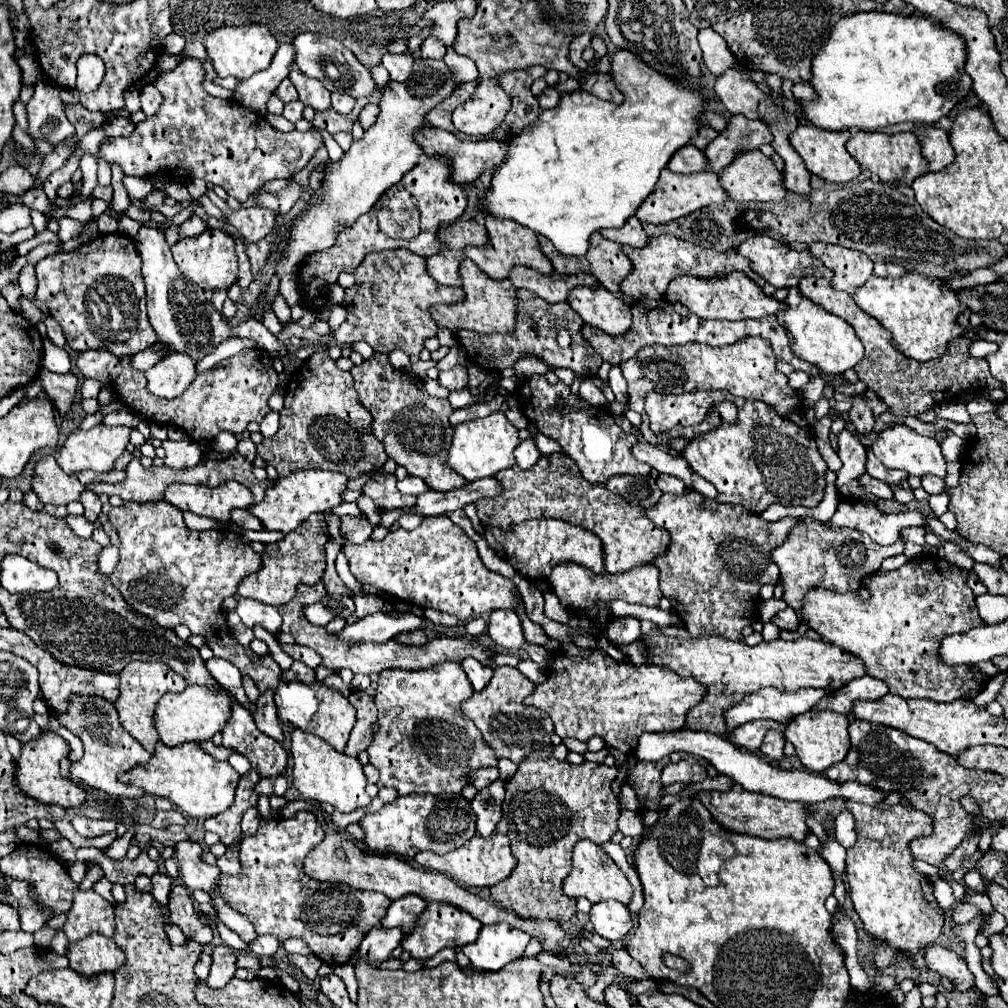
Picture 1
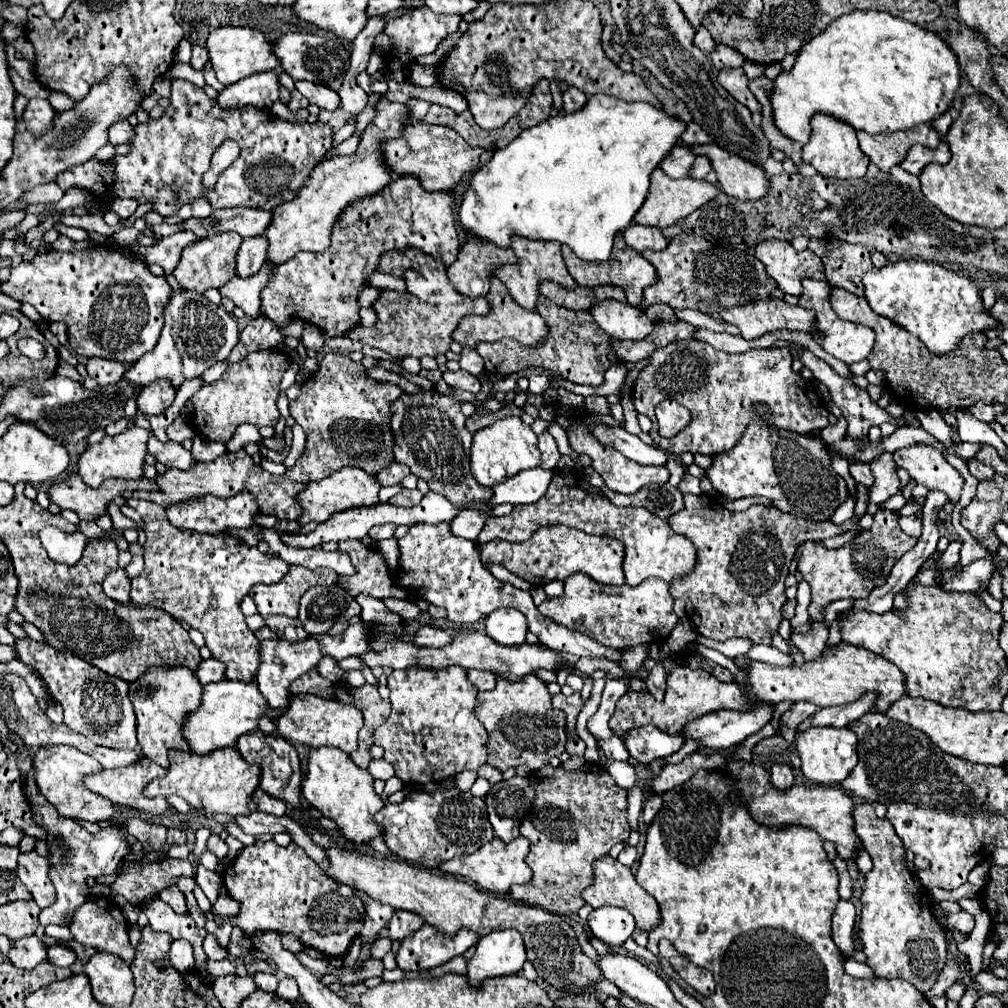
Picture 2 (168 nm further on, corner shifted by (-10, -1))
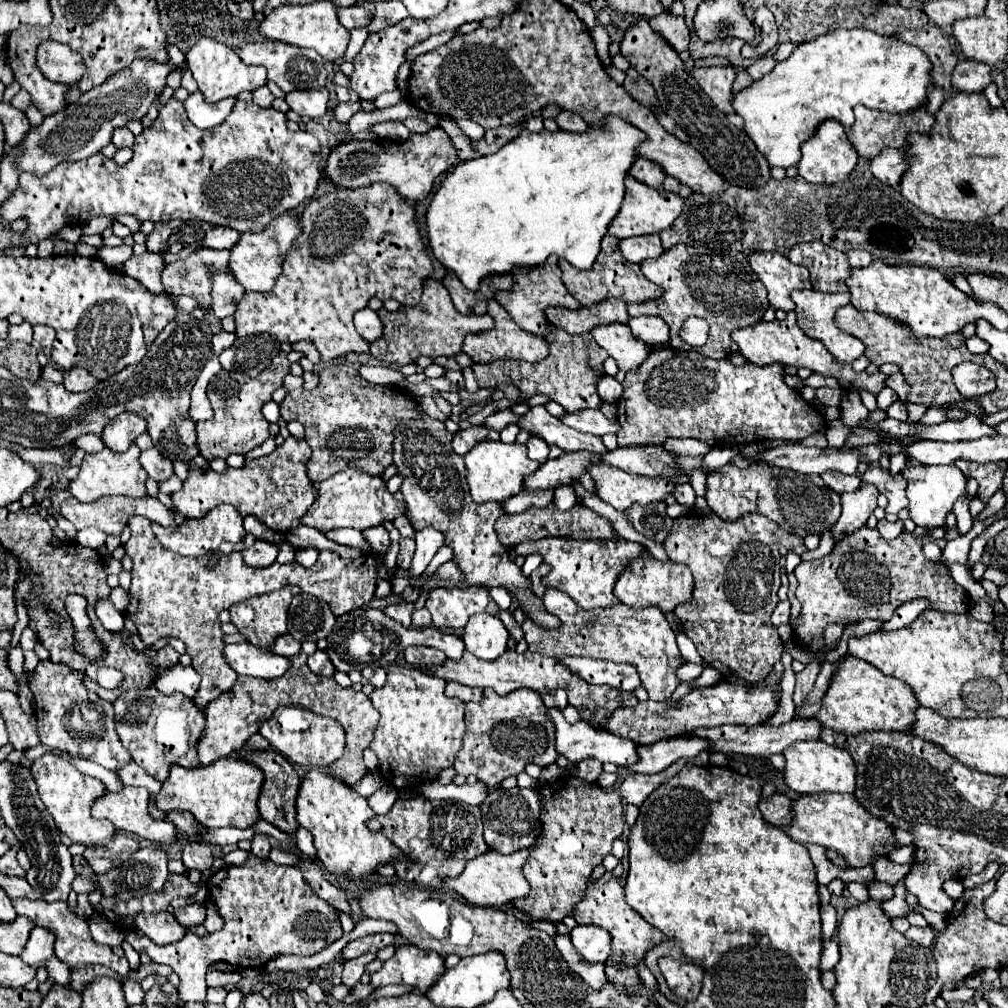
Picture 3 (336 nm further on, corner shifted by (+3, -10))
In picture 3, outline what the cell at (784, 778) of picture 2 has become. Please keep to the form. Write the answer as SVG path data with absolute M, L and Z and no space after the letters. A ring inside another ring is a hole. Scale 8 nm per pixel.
M773 792L771 796L765 796L759 800L759 810L763 814L763 818L769 822L769 824L775 824L775 826L787 826L787 822L791 820L791 812L789 812L789 798L785 794L779 794L779 792Z

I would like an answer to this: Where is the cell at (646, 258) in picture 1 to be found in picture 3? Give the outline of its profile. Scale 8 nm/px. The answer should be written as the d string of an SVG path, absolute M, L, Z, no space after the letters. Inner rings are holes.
M679 244L665 250L659 258L643 260L641 270L647 280L663 288L663 296L641 304L627 304L627 312L629 316L647 314L663 318L671 328L671 348L685 350L687 344L679 336L681 326L689 316L697 316L709 322L709 340L699 348L699 352L707 354L709 358L725 358L731 354L731 330L759 322L769 306L767 290L757 280L745 254L727 254L707 250L707 246Z

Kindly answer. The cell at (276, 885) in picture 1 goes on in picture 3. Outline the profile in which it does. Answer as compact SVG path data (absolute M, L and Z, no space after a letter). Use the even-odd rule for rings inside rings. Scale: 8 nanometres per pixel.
M249 854L241 866L223 866L207 878L209 898L215 902L225 926L219 932L199 938L185 934L175 944L155 944L139 930L127 930L125 940L153 962L167 964L179 976L177 994L181 1002L205 1002L205 974L209 964L227 962L237 968L263 968L277 954L311 956L343 936L339 912L321 900L307 884L299 868L281 866Z

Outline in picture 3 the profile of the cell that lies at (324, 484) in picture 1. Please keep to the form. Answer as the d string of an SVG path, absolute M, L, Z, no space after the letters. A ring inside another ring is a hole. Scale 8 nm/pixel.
M343 470L323 482L317 484L317 496L311 504L311 512L301 518L301 524L313 526L317 530L333 530L333 528L355 528L367 530L379 526L383 518L397 518L405 512L405 504L397 502L395 496L387 490L385 482L377 476L367 476L361 470Z

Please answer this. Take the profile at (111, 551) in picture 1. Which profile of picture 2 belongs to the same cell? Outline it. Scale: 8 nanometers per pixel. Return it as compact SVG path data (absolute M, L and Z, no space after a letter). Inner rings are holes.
M116 569L112 571L104 583L102 583L102 589L106 593L106 597L110 597L112 601L116 603L130 603L130 579L126 577L124 569Z

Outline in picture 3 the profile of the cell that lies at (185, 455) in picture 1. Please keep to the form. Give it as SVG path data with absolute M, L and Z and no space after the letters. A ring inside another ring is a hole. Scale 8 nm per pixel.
M155 447L143 450L139 462L141 462L143 470L149 474L149 478L153 478L157 482L167 480L169 476L173 476L173 464L171 464L171 460L165 458Z

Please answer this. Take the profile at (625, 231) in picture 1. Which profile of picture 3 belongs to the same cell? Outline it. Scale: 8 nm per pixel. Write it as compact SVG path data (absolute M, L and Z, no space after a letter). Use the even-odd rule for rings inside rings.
M653 234L653 236L633 236L633 238L627 238L627 240L621 240L619 248L621 248L623 258L627 262L635 262L635 264L639 264L647 258L657 258L663 252L661 240L659 240L657 234Z

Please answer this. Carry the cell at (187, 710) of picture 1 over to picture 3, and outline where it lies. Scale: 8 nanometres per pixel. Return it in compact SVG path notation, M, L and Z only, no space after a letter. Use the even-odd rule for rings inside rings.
M297 654L291 658L291 670L275 680L261 680L261 678L249 678L239 676L237 682L231 686L231 694L221 694L205 708L205 728L197 742L197 758L199 764L211 764L219 758L231 756L233 752L241 750L251 734L255 734L263 722L267 722L273 712L283 704L295 704L303 706L319 716L329 716L343 724L347 734L347 746L343 758L339 758L335 764L329 766L329 774L343 780L347 786L359 782L367 768L363 764L363 750L371 744L373 732L379 722L379 712L373 708L371 700L363 692L355 692L351 688L341 688L333 678L321 678L315 676L307 668L307 654Z

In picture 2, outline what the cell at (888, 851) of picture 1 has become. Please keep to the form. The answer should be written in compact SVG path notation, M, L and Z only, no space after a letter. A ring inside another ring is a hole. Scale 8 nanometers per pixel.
M860 803L854 809L856 833L860 835L866 851L872 857L874 869L866 875L862 889L862 913L858 925L858 939L866 955L866 965L872 967L878 979L904 979L910 981L920 993L934 987L944 963L948 941L946 933L936 925L930 897L912 871L902 863L904 845L896 835L892 823L876 817L872 803Z

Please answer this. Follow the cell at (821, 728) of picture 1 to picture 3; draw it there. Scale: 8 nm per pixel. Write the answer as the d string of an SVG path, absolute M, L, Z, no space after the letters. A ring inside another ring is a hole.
M815 740L815 742L795 742L791 744L785 752L783 752L787 766L785 766L785 784L797 792L797 794L815 794L815 792L853 792L855 790L855 762L853 758L847 754L847 750L825 744L823 740Z

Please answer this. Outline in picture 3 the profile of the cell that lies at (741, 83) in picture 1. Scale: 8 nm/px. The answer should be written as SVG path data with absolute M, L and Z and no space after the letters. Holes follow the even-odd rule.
M723 66L723 68L693 68L691 76L699 82L703 92L711 98L711 102L723 110L725 114L735 114L731 106L731 84L735 80L735 68Z

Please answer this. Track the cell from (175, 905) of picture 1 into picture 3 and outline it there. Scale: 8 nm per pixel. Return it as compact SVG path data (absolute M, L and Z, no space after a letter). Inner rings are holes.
M199 896L195 904L189 904L189 906L183 906L183 908L177 908L177 910L173 912L175 918L179 920L179 924L181 924L183 928L189 930L191 926L199 926L199 924L203 924L203 920L205 920L205 906L203 906L201 902L203 902L203 898Z

